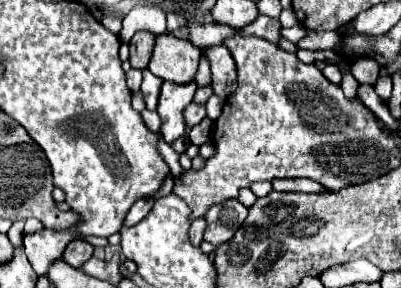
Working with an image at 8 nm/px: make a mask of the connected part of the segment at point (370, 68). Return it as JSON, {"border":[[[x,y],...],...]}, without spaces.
{"border":[[[360,58],[351,66],[351,73],[359,84],[374,85],[380,76],[381,67],[373,58]]]}

